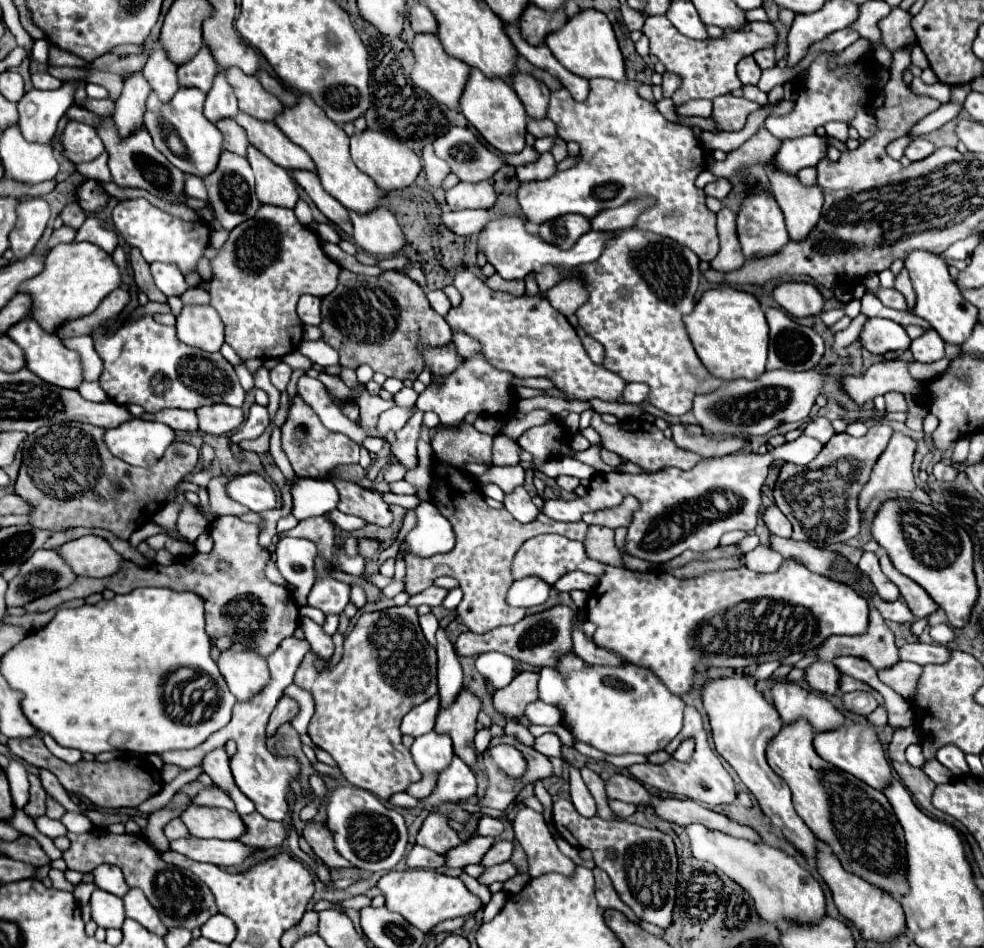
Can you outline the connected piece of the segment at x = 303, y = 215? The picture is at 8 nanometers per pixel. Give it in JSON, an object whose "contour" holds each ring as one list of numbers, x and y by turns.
{"contour":[[298,200,296,202,296,208,294,208,294,212,296,212,296,218,302,222,302,224,310,224,312,222,312,212,310,212,310,206,304,202,304,200]]}

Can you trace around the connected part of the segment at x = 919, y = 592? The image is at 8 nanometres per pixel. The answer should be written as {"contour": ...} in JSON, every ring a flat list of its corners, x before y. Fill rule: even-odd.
{"contour":[[882,554,880,556,880,566,882,566,884,574,898,586,900,596,906,600,910,612,916,614,916,618,928,616,934,610,938,610,938,606,932,602,932,598,928,598,928,592,924,592,920,586,916,586,916,582,912,582,910,578,904,578,904,574,900,574,892,566,892,560,888,558,888,554]]}

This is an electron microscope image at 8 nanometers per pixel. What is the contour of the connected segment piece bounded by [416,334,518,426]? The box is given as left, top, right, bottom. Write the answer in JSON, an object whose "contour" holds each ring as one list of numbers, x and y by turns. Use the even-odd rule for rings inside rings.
{"contour":[[454,334,454,342,456,342,456,348,460,350,460,354,464,354,464,358,468,358,468,362,464,362,464,366,458,366,452,374,448,374,448,378,440,378,440,386,430,384,418,396,416,404,422,412,438,414,442,426,456,426,470,412,476,412,478,416,482,416,482,414,498,416,500,410,496,406,518,402,516,388,512,384,514,374,488,366,488,362,484,362,484,358,480,358,480,346,476,346,476,342,472,342,472,338,468,338,466,334]]}

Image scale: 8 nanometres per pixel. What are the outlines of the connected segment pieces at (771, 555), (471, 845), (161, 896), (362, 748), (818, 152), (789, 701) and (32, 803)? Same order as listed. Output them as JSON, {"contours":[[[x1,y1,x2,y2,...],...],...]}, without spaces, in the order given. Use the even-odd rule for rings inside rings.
{"contours":[[[758,546,752,552,744,554,744,566,756,572,774,572,780,568,784,558,776,552,772,552,768,546]],[[470,836,468,840,460,842,458,846,450,848,444,858,446,858,446,866,452,868,464,868,466,864,480,864,480,858,484,856,484,850,488,850,488,846,492,846,492,838,486,836]],[[92,828,88,834,68,834,70,848,64,852,64,860,70,870,92,872,100,864,114,864,124,872,128,886,138,886,158,910,166,928,184,926,188,930,200,928,212,914,216,914,216,904,208,886,196,878,190,870,176,868,160,858,160,852,152,848,142,834,112,834,108,828]],[[392,606,380,612,362,612,356,620,352,632,344,640,344,654,338,664,330,666,332,658,320,658,314,652,308,652,294,676,294,684,312,694,316,702,314,716,308,726,308,736,312,742,326,750,336,766,342,770,344,778,358,788,364,788,376,794,382,800,388,800,396,792,404,792,408,784,418,782,422,774,412,762,410,750,402,744,400,722,408,710,420,702,434,696,436,690,436,648,424,638,416,608,412,606],[316,662,324,662,324,668,318,670]],[[812,134,796,140,788,140,782,144,778,154,774,156,774,170,782,172,786,176,796,176,806,166,816,166,820,158,826,154,826,140]],[[776,682,772,686,772,696,784,724,792,724,804,718,812,724,814,732,830,732,846,724,846,716,836,710,824,696,804,690,796,684]],[[28,774,28,780,30,780,30,800,24,806,24,812,30,818,44,816,46,814,46,792,40,784,40,778,36,774]]]}

